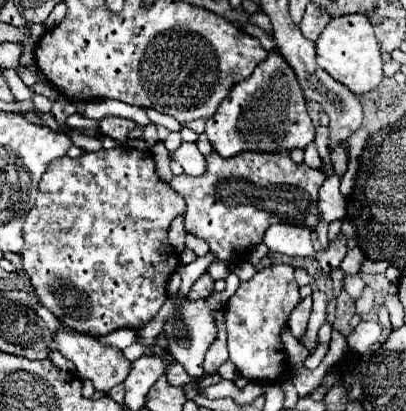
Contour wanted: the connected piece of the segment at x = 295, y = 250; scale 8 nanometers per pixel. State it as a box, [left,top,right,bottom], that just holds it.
[264,224,314,256]

